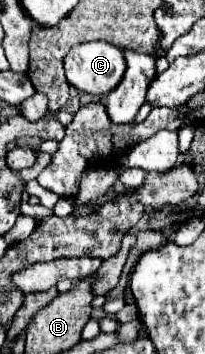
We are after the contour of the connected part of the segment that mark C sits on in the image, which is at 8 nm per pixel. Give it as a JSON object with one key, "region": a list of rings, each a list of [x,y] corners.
{"region":[[[108,42],[76,44],[64,58],[66,78],[80,92],[108,94],[124,76],[124,52]]]}

